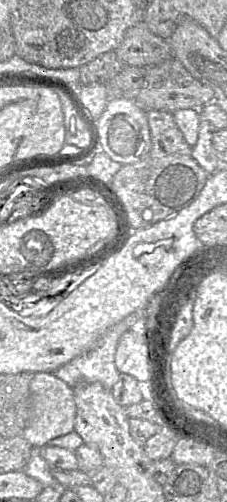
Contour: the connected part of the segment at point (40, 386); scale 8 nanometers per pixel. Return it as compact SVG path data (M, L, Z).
M39 372L30 383L31 420L22 436L35 448L43 448L48 441L74 431L76 404L73 388L53 373Z

